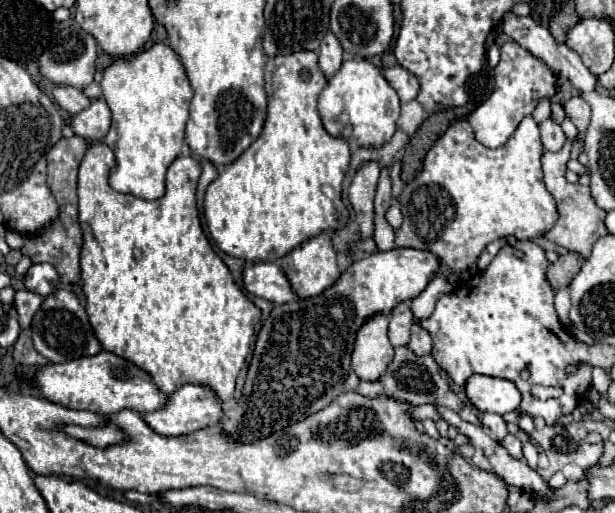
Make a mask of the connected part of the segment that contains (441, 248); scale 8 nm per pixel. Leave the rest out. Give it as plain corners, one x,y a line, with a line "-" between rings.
530,115
522,119
522,123
512,133
512,137
498,149
490,149
482,145
474,137
474,131
466,119
456,121
428,149
422,163
424,165
422,173
404,187
398,199
404,215
404,223
396,231
396,245
432,251
434,255
440,257
440,261
450,271
458,273
474,265
482,249
500,237
512,235
516,239
530,239
542,235
544,229
550,229
556,223
556,207
542,205
540,157
542,157
540,131

